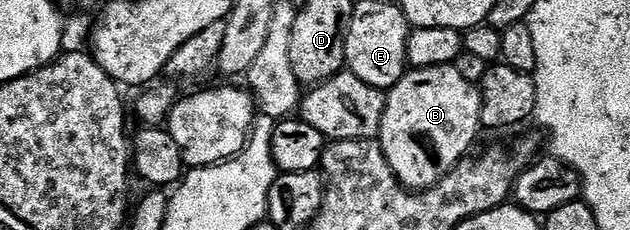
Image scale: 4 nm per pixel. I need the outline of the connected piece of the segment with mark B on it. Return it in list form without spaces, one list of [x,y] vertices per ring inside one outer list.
[[[454,64],[450,66],[434,66],[433,68],[408,69],[401,81],[392,86],[385,94],[387,103],[381,116],[378,144],[385,152],[385,160],[389,160],[389,168],[397,176],[402,186],[412,192],[429,190],[452,170],[455,165],[468,157],[471,145],[475,142],[479,130],[483,126],[481,120],[481,96],[476,83],[465,80],[461,72],[457,72]]]

